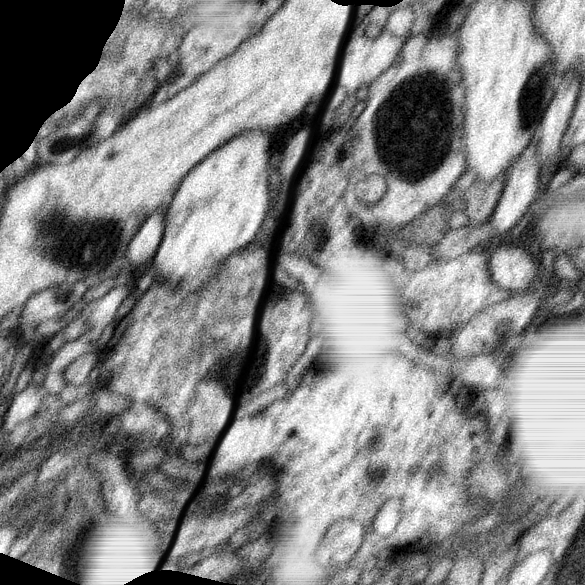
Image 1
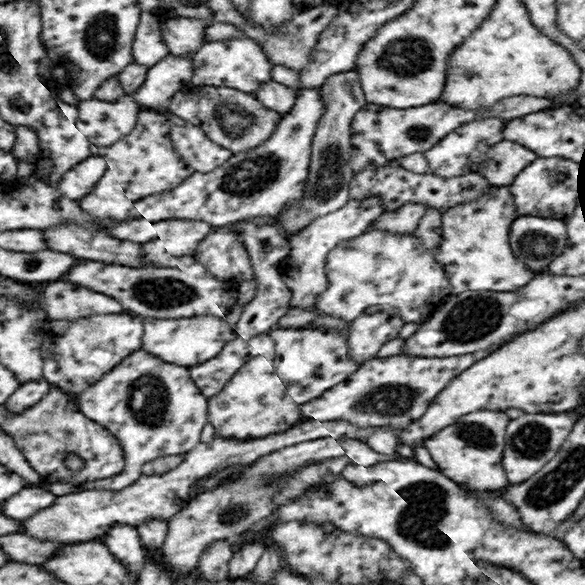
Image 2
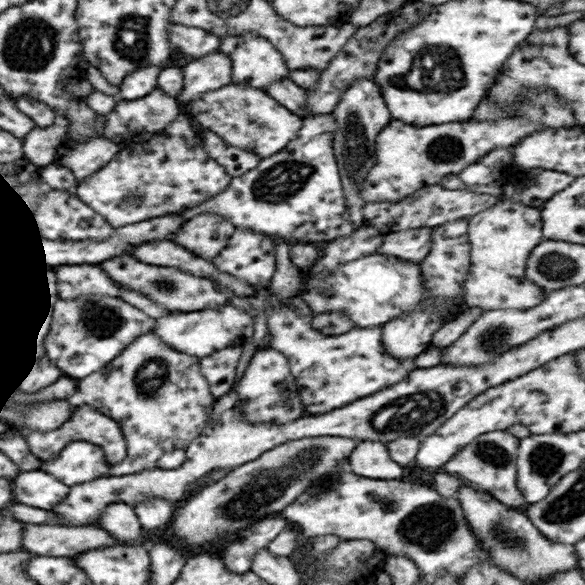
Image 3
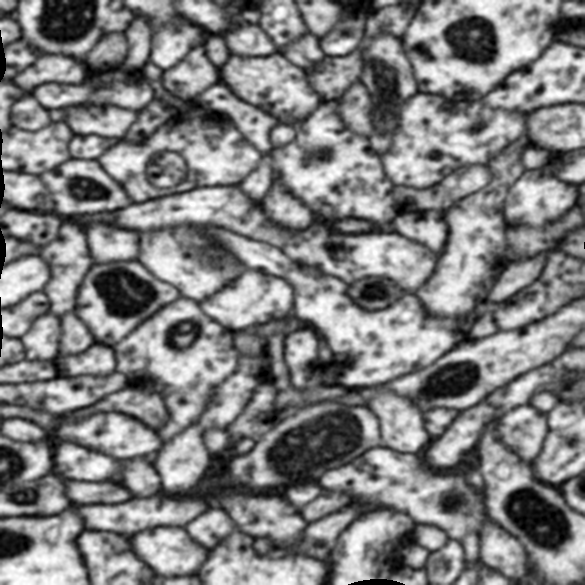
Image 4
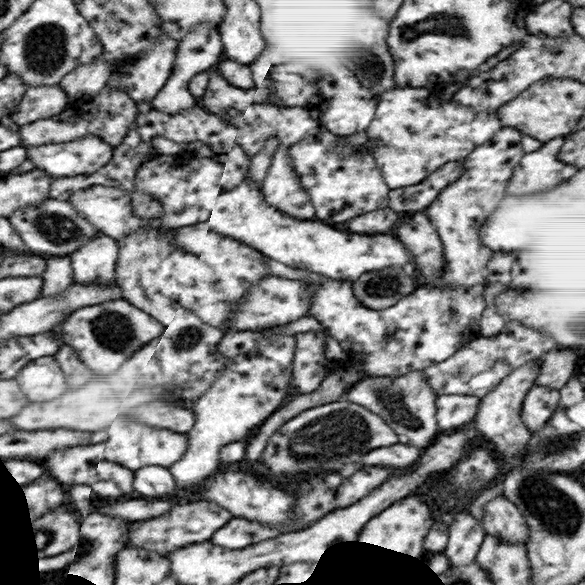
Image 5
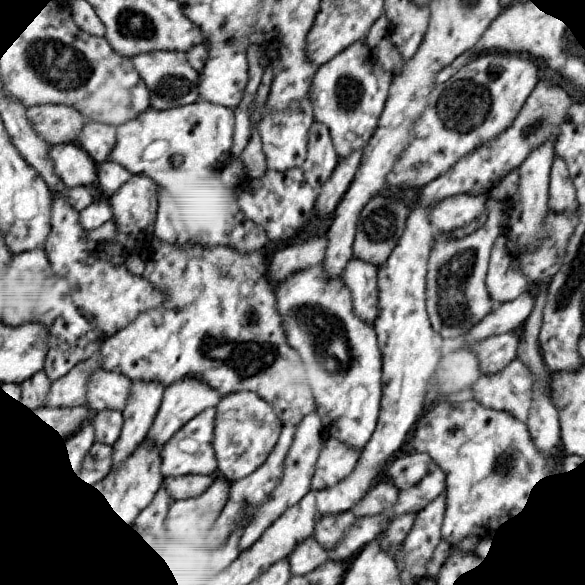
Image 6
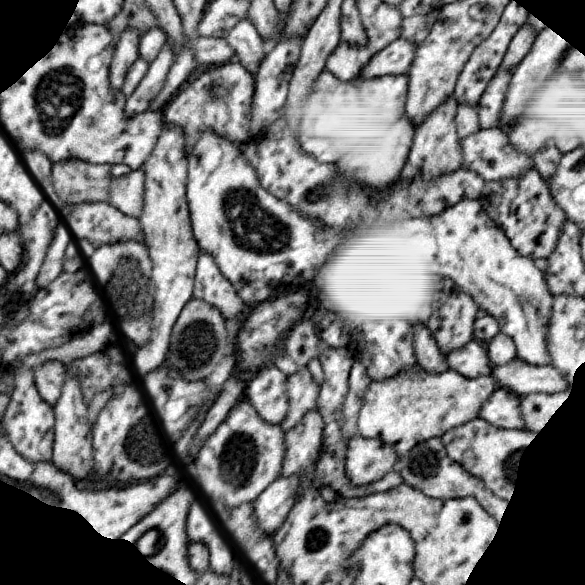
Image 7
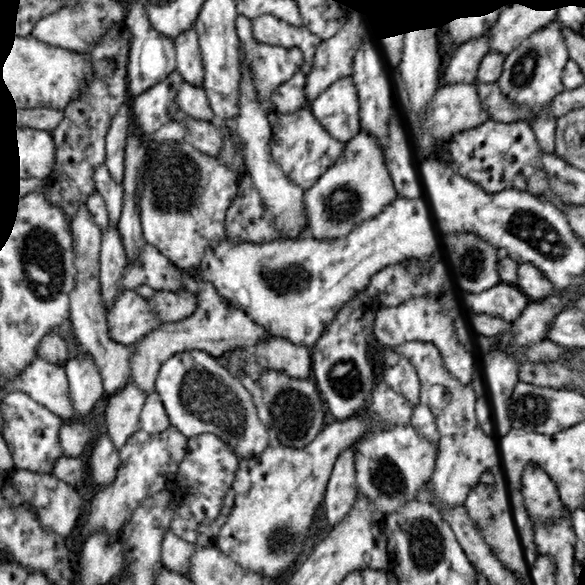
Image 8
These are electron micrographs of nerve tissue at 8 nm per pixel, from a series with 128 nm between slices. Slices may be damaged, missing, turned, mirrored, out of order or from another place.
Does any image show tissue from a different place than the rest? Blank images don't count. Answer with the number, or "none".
1

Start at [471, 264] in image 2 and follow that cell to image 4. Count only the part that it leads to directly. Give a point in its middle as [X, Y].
[538, 198]

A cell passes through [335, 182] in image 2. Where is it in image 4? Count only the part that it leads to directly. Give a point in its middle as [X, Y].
[388, 75]

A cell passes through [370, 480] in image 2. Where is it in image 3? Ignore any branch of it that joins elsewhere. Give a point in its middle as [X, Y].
[371, 461]

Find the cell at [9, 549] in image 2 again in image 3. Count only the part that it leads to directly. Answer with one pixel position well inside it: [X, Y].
[50, 541]

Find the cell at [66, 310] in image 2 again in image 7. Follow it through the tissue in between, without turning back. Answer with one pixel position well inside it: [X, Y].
[485, 153]

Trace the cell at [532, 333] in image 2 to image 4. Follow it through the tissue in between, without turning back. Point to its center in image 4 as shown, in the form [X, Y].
[576, 376]

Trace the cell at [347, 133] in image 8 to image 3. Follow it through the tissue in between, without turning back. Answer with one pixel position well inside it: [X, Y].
[90, 333]

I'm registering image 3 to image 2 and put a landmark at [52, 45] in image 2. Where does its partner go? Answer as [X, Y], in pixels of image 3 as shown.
[85, 48]

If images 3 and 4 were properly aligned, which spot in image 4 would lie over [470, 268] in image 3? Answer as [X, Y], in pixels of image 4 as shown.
[504, 244]

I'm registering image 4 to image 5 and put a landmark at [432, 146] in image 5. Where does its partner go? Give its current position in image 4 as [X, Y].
[438, 153]

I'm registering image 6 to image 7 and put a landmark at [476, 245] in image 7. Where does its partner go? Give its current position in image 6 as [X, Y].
[104, 296]

